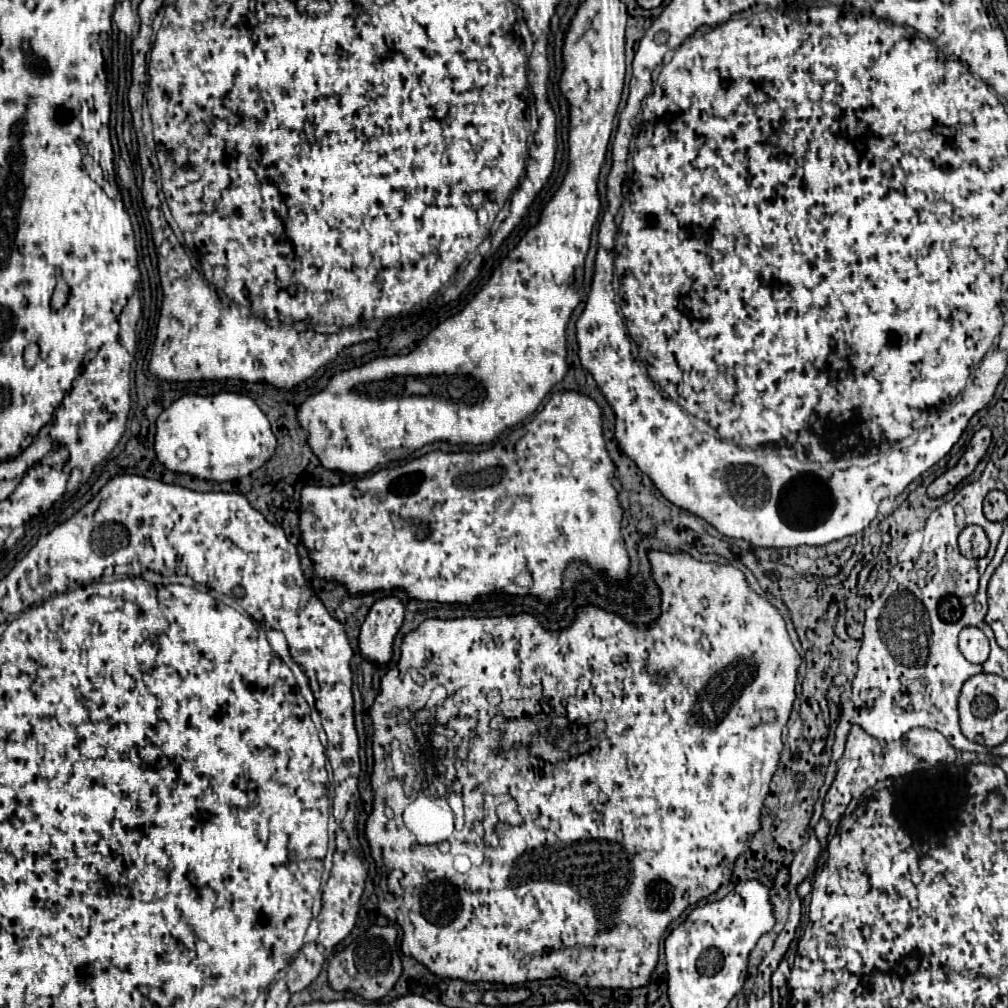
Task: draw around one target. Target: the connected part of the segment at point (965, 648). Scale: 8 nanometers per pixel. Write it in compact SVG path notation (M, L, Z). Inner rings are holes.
M970 626L964 628L960 632L960 652L964 654L964 658L972 664L984 664L988 660L990 654L990 646L988 646L988 638L984 636L982 630Z

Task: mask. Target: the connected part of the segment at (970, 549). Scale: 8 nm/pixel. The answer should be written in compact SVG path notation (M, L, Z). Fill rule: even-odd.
M968 526L960 534L958 546L966 558L984 558L988 552L988 538L980 526Z

